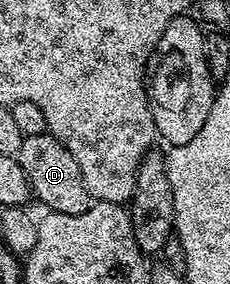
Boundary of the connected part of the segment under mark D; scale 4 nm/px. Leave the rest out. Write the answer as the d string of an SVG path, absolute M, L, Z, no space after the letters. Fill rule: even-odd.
M50 132L23 137L22 146L16 156L30 184L31 194L35 198L39 197L49 212L80 215L90 209L92 198L88 187L84 187L80 163L76 163L72 151L68 151L68 147L64 147L64 143L57 141Z

